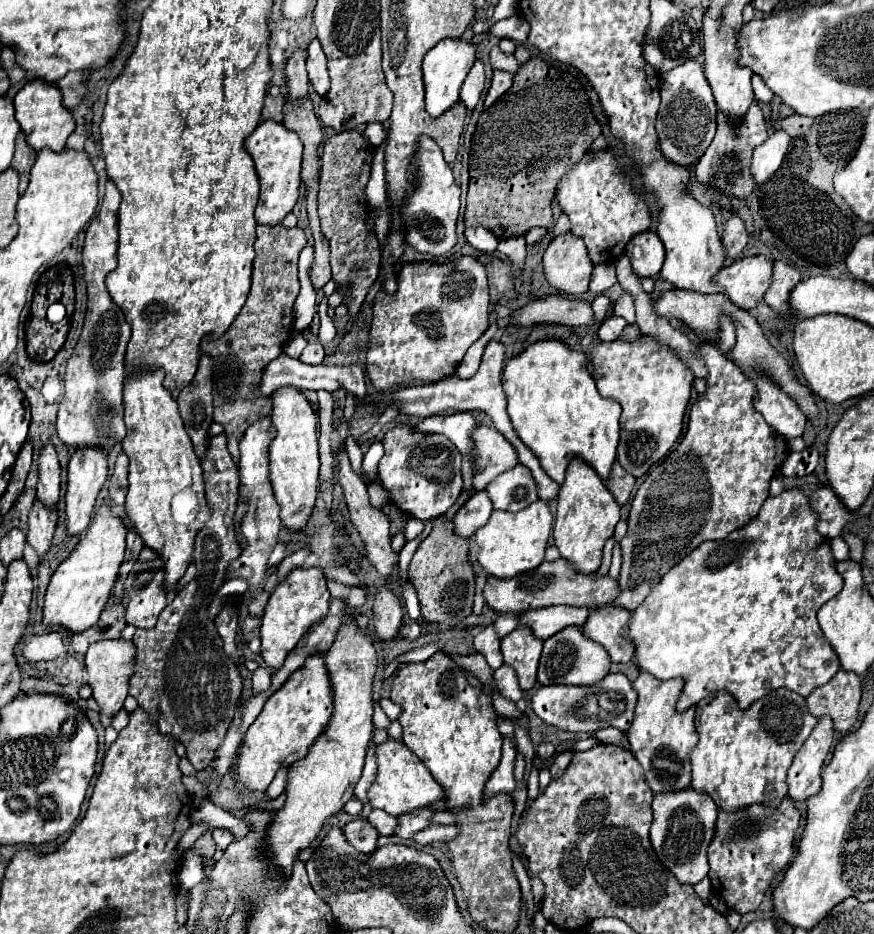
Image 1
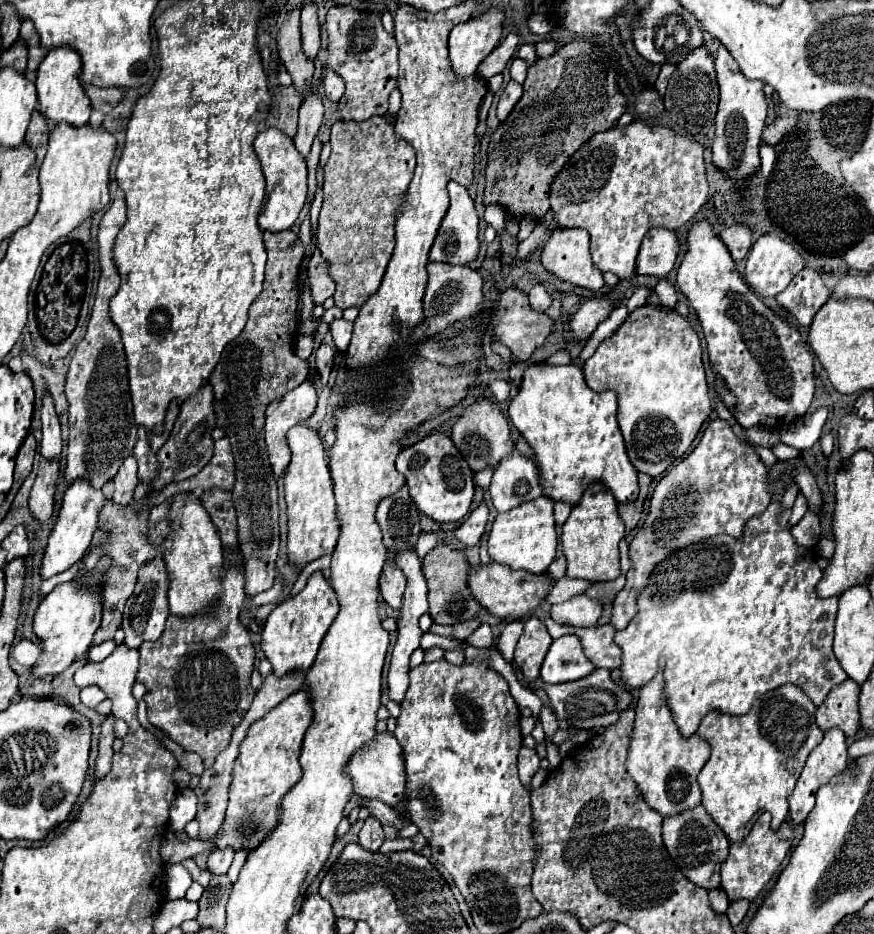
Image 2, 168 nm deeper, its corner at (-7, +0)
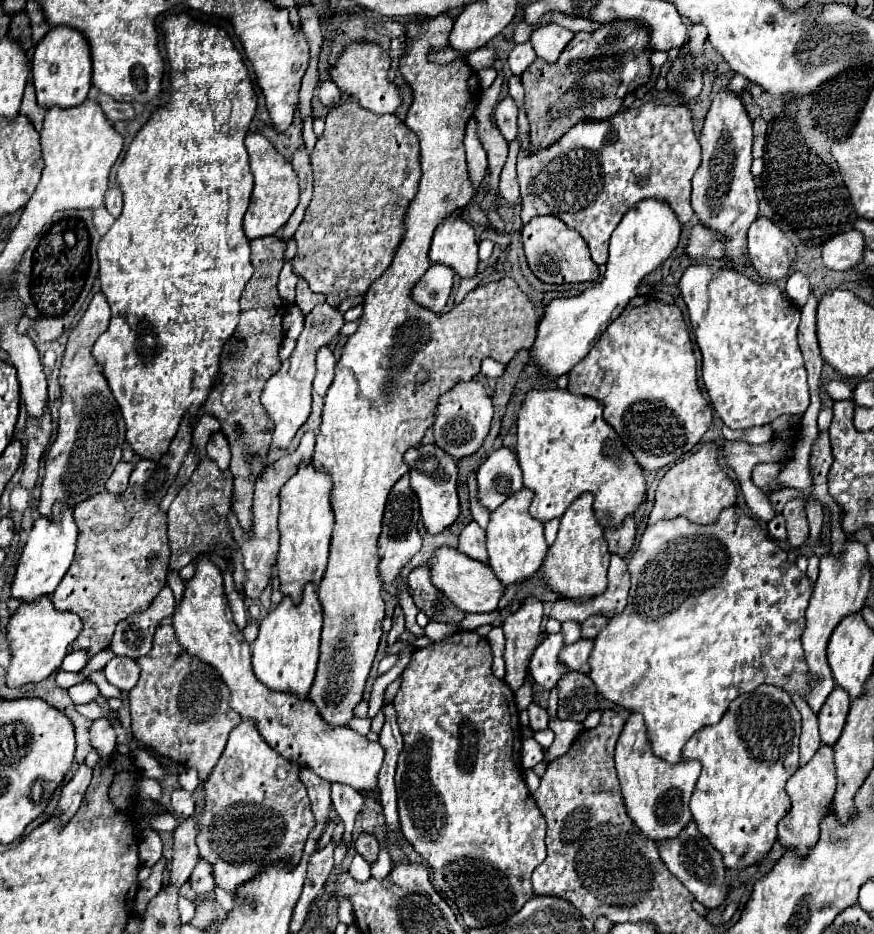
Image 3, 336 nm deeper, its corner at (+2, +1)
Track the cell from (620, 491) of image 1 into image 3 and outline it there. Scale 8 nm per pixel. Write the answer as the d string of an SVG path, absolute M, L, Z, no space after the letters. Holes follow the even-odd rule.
M627 517L623 527L617 529L615 533L605 533L605 541L607 541L611 553L625 557L633 549L633 543L635 543L635 521L633 521L633 517Z

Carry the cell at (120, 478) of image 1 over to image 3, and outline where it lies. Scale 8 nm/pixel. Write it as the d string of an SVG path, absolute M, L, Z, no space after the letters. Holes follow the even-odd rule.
M119 461L117 467L115 467L115 471L111 473L111 477L107 479L107 491L109 493L123 493L127 489L131 471L133 471L133 463Z

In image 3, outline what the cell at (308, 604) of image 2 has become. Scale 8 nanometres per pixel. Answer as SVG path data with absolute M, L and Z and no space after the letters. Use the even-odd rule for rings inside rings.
M315 585L305 587L303 601L299 605L293 605L289 597L283 597L283 601L261 621L259 635L251 645L253 671L257 679L275 691L287 691L295 693L299 699L307 699L319 659L321 623L323 617Z

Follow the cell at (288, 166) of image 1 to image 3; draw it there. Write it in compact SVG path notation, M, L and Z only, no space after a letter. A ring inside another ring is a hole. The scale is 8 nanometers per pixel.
M251 133L245 137L245 147L251 161L251 171L255 177L255 187L251 195L249 209L243 219L243 229L249 239L275 235L291 217L299 203L299 185L293 167L283 159L283 155L259 133Z

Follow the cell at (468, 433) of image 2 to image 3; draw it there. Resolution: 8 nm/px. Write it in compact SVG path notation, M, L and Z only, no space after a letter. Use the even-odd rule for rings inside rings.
M479 381L459 383L451 391L443 393L443 397L439 397L439 407L435 409L435 423L433 423L435 445L447 451L453 459L473 455L487 437L491 419L493 419L493 403L485 387Z

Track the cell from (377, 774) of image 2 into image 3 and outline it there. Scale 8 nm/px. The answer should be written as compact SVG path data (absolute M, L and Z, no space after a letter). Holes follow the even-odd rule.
M205 557L197 561L195 577L185 583L181 605L175 607L173 627L183 649L203 663L209 663L229 689L229 707L243 719L255 723L263 739L289 761L311 769L329 783L345 783L357 791L371 791L377 787L377 773L383 763L383 747L371 743L367 737L351 731L345 725L329 725L321 719L311 701L299 701L293 693L273 691L263 685L251 667L251 647L241 629L233 621L233 613L223 589L219 569Z

